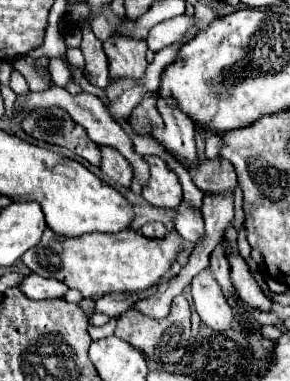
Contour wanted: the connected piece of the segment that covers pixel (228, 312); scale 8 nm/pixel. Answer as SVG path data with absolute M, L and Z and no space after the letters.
M204 269L204 273L196 275L192 279L192 297L194 307L200 315L200 319L214 331L226 331L234 327L234 315L228 303L224 303L224 295L220 291L220 285L212 279L210 271Z

